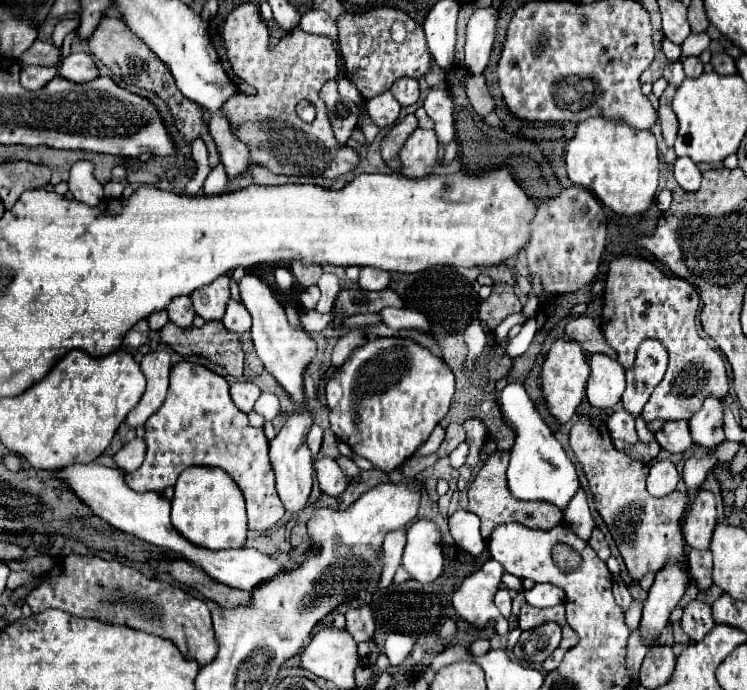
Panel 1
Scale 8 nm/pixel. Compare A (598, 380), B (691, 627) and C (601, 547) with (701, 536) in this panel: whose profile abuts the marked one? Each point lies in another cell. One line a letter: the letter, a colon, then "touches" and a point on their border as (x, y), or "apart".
A: apart
B: apart
C: apart

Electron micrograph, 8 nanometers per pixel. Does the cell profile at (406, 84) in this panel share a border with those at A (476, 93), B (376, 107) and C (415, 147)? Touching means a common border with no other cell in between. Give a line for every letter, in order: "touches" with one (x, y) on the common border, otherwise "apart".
A: apart
B: touches (395, 98)
C: apart

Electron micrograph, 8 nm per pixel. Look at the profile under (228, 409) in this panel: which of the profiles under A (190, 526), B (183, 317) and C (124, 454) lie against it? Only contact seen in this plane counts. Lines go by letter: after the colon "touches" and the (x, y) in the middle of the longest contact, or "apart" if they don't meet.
A: touches (229, 476)
B: apart
C: touches (143, 459)

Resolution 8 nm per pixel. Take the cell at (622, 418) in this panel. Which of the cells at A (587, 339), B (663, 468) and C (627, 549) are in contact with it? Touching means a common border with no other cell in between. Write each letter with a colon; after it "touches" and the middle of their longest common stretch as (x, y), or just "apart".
A: apart
B: apart
C: touches (608, 430)

